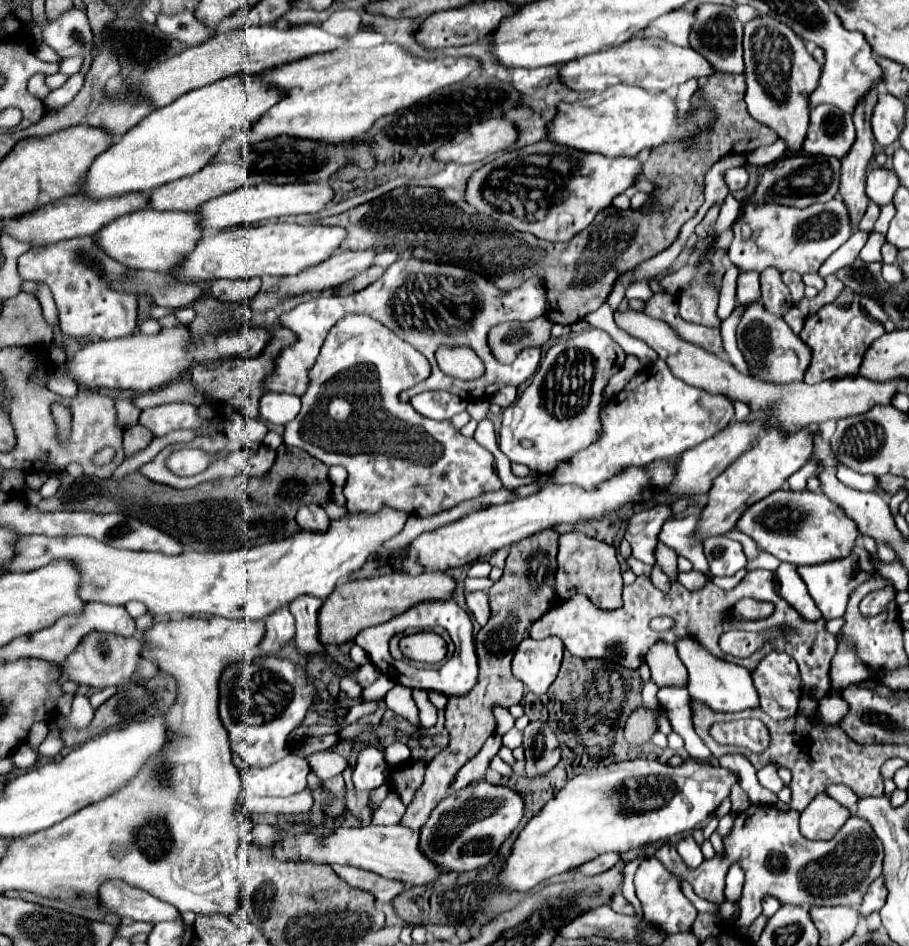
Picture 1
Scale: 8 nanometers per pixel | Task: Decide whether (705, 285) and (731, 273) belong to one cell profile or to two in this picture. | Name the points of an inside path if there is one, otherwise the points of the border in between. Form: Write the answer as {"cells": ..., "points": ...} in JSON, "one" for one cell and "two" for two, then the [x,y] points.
{"cells":"two","points":[[721,321],[719,319],[719,316],[717,315],[717,307],[719,304],[719,287],[721,279],[724,277],[724,274],[726,273],[727,266]]}

